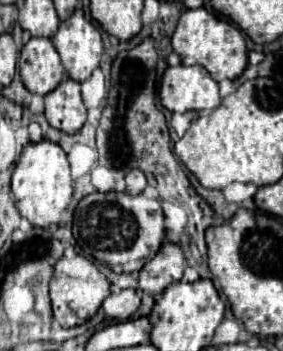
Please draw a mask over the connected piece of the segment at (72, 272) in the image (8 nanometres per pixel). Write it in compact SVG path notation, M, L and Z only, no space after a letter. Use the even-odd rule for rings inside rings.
M63 256L55 264L49 294L53 294L53 298L61 298L81 320L87 320L111 294L109 286L109 280L97 270L91 260L83 256Z

